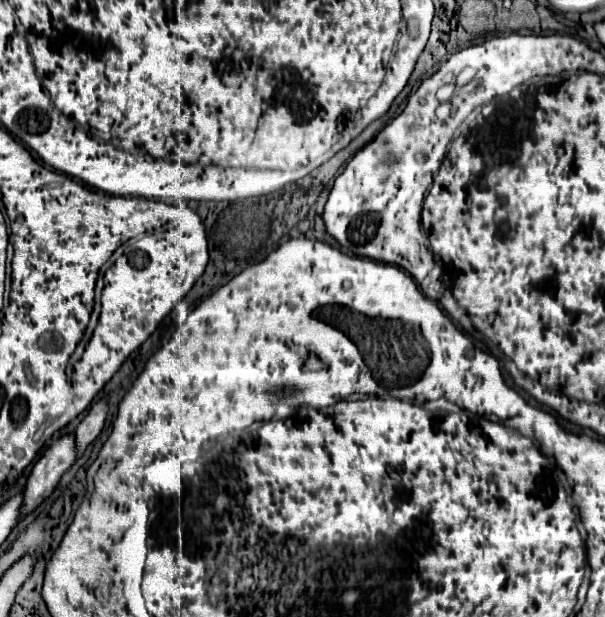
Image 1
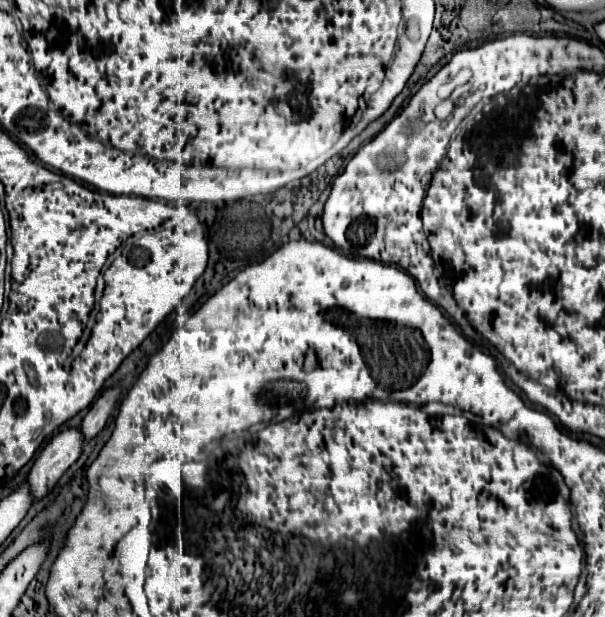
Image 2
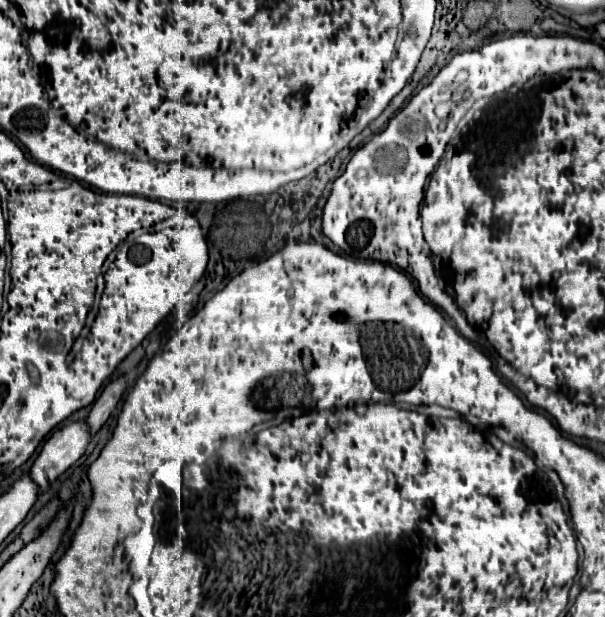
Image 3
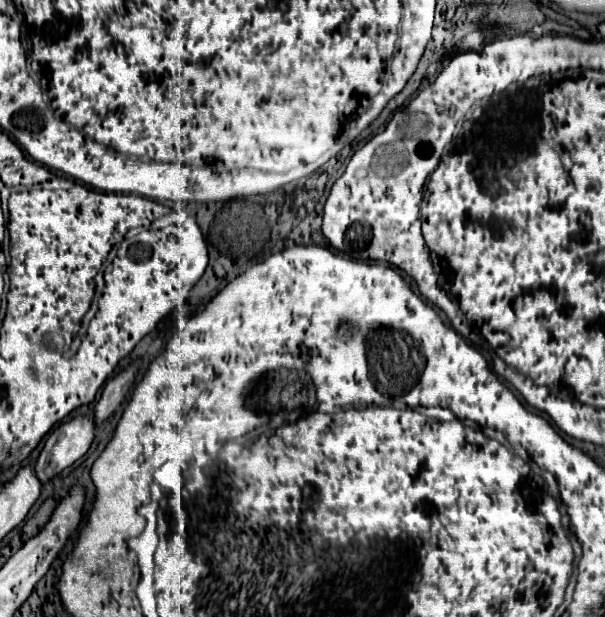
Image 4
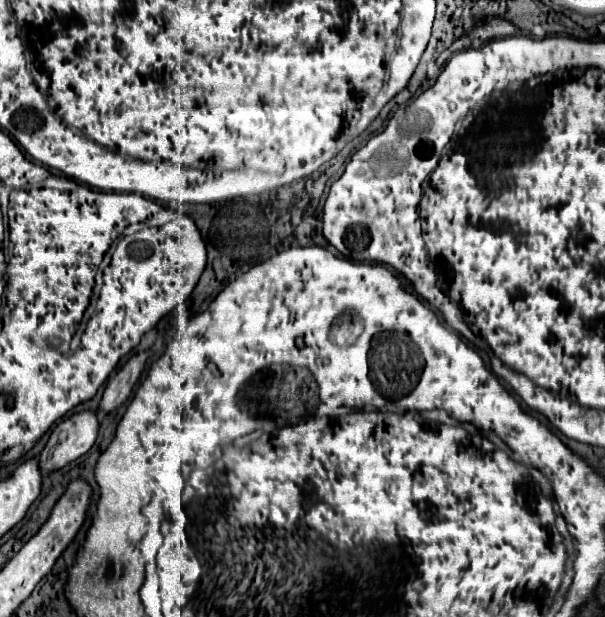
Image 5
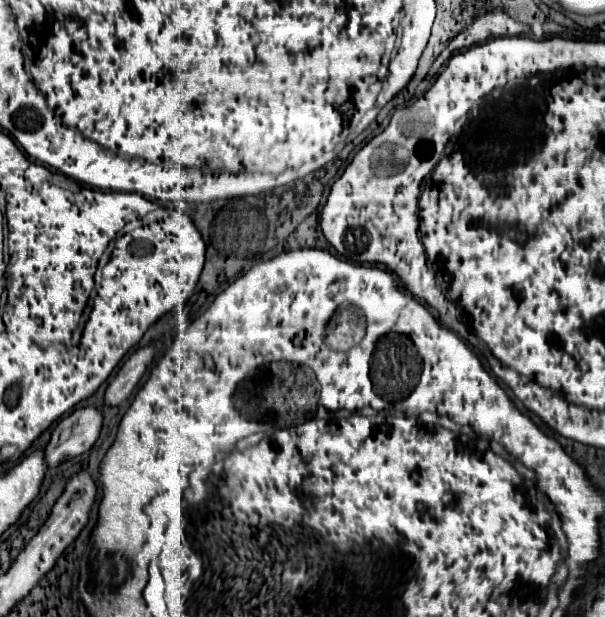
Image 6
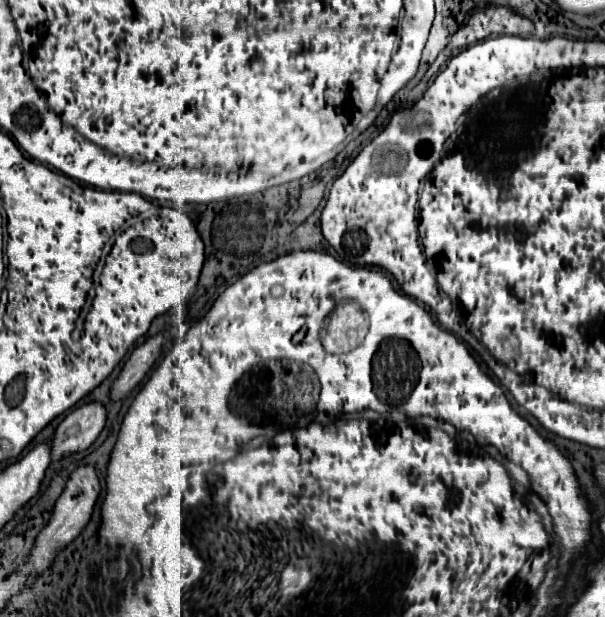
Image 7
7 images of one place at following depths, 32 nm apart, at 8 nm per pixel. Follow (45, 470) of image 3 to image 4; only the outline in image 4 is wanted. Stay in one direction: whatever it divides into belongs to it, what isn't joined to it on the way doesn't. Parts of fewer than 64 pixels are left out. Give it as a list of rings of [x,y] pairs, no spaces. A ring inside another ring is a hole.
[[[78,416],[66,424],[60,424],[48,436],[36,464],[36,478],[44,484],[46,480],[60,474],[64,468],[84,456],[94,440],[94,426],[90,416]]]

